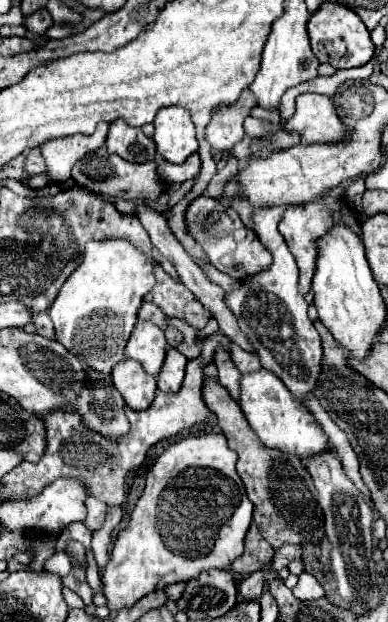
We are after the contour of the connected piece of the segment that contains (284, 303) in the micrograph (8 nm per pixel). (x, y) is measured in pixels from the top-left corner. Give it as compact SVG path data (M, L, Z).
M253 207L253 231L273 255L273 263L257 275L245 275L245 279L239 279L239 287L225 293L225 303L237 317L237 323L259 355L261 365L275 373L299 403L305 403L305 397L313 395L317 389L323 349L319 333L307 317L307 301L297 287L299 271L295 259L277 229L285 209L287 207Z

